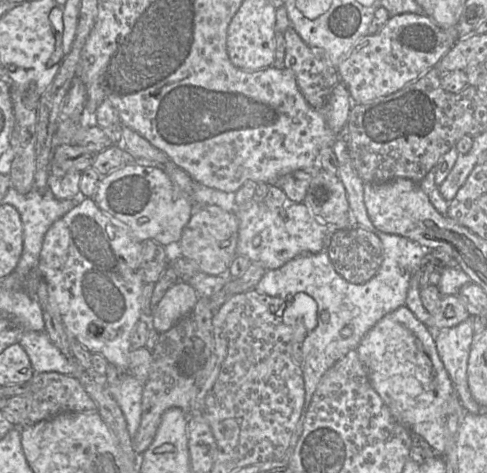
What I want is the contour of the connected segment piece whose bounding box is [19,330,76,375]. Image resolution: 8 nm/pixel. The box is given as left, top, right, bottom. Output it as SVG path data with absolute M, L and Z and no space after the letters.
M45 330L25 331L19 343L29 356L35 374L58 372L70 375L76 371L76 366L71 365L67 358L51 342Z

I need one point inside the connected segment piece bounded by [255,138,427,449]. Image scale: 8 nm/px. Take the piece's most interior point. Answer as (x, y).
(346, 312)

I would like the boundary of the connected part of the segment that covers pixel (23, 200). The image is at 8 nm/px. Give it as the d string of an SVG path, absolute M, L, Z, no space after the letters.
M13 186L7 190L2 203L14 206L19 212L23 224L23 252L14 272L19 276L27 277L31 270L37 267L43 239L48 229L56 220L81 203L85 198L81 192L70 199L59 200L53 196L49 189L38 191L34 188L27 194L21 194Z

